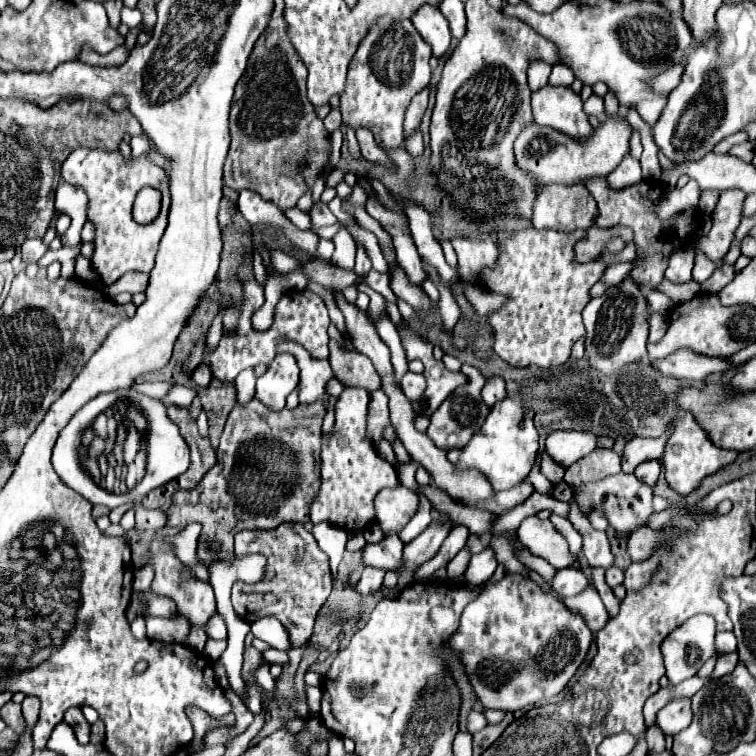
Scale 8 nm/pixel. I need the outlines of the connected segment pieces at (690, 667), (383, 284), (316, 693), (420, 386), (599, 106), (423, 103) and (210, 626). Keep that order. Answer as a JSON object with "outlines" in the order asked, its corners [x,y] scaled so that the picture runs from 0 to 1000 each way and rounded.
{"outlines":[[[[938,813],[914,816],[906,827],[901,827],[890,837],[885,837],[885,843],[880,843],[880,848],[874,853],[874,864],[877,864],[880,893],[882,893],[888,909],[898,906],[901,901],[906,901],[917,893],[922,893],[927,880],[940,866],[948,866],[948,858],[946,858],[946,819],[938,816]]],[[[491,356],[491,361],[483,366],[483,374],[485,374],[493,385],[504,388],[512,398],[525,401],[522,388],[515,382],[515,364],[509,364],[509,361],[499,361],[499,358],[493,358],[493,356]]],[[[403,907],[405,930],[409,940],[419,943],[423,940],[426,926],[426,911],[422,907]]],[[[538,491],[533,496],[533,501],[528,504],[528,509],[530,509],[530,517],[536,520],[536,525],[541,530],[557,530],[557,522],[562,517],[562,499],[560,496]]],[[[782,126],[782,131],[776,131],[771,136],[771,147],[776,152],[792,152],[792,149],[798,149],[798,131],[790,128],[790,126]]],[[[560,118],[557,123],[552,123],[536,149],[536,179],[546,179],[552,173],[552,168],[557,165],[557,157],[560,157],[560,149],[565,144],[565,126],[567,126],[567,118]]],[[[284,811],[274,824],[271,824],[271,837],[274,843],[290,843],[290,845],[300,845],[300,827],[295,821],[295,816],[290,811]]]]}

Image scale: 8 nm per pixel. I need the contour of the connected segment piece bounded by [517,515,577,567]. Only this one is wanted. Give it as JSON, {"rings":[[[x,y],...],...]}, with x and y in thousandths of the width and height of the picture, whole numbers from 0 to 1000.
{"rings":[[[708,681],[692,687],[684,713],[705,734],[718,737],[731,750],[755,750],[763,745],[763,737],[753,729],[747,710],[731,697],[726,687],[718,689]]]}

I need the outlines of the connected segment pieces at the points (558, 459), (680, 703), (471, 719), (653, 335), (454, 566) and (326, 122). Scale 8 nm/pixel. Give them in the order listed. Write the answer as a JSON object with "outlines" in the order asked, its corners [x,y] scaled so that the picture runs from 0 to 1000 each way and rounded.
{"outlines":[[[[731,570],[724,578],[724,599],[742,618],[753,618],[758,610],[779,602],[787,594],[790,578],[769,570]]],[[[893,922],[869,943],[866,956],[877,964],[880,972],[896,972],[914,959],[914,948],[914,925]]],[[[623,940],[618,946],[618,967],[620,970],[631,970],[642,962],[642,948],[634,943],[634,940]]],[[[864,414],[858,417],[858,454],[866,454],[872,451],[877,443],[880,443],[880,435],[882,435],[882,425],[877,417],[872,414]]],[[[612,726],[612,729],[607,729],[597,742],[594,742],[594,747],[591,747],[591,763],[594,766],[604,766],[604,763],[610,763],[610,758],[615,755],[615,750],[618,750],[618,739],[620,739],[620,734],[615,731],[618,726]]],[[[440,144],[430,157],[427,157],[427,168],[433,176],[440,176],[443,171],[451,168],[451,155],[448,155],[448,144]]]]}

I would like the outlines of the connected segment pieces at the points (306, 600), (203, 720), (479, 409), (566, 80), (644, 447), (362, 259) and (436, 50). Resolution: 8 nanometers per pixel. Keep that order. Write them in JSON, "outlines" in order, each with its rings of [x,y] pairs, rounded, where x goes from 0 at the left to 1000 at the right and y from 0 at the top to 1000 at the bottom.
{"outlines":[[[[372,692],[361,702],[319,702],[311,708],[311,731],[348,731],[353,737],[353,761],[345,771],[308,774],[306,795],[316,819],[335,824],[351,813],[366,816],[382,837],[385,856],[401,856],[414,837],[425,800],[438,784],[435,737],[419,724],[419,716],[398,692]]],[[[250,935],[247,938],[247,948],[255,954],[255,964],[258,964],[258,978],[250,985],[250,993],[263,993],[266,991],[266,972],[271,972],[274,967],[279,967],[282,959],[306,959],[306,954],[311,951],[308,943],[300,948],[276,948],[271,946],[271,940],[261,938],[261,935]]],[[[612,483],[610,485],[610,493],[620,501],[612,512],[602,515],[583,536],[581,541],[570,549],[570,562],[565,567],[565,575],[567,581],[581,591],[581,594],[610,594],[612,589],[618,589],[618,583],[626,578],[628,567],[634,567],[647,546],[647,538],[639,533],[636,528],[636,515],[642,509],[642,499],[628,488],[628,485],[620,485],[620,483]]],[[[735,85],[731,86],[731,94],[729,94],[729,102],[726,102],[726,112],[730,114],[754,114],[761,106],[758,95],[747,86]]],[[[885,565],[872,581],[835,581],[829,583],[827,594],[824,594],[824,604],[821,604],[821,618],[824,626],[837,626],[840,618],[851,610],[861,610],[861,607],[872,607],[880,597],[880,583],[888,575]]],[[[475,327],[472,329],[472,343],[470,343],[470,364],[472,364],[472,374],[478,374],[478,369],[488,361],[488,343],[483,337],[483,332]]],[[[560,7],[552,12],[552,17],[544,22],[544,30],[554,41],[554,46],[570,60],[573,75],[583,75],[594,65],[597,41],[591,33],[591,25],[578,9]]]]}

